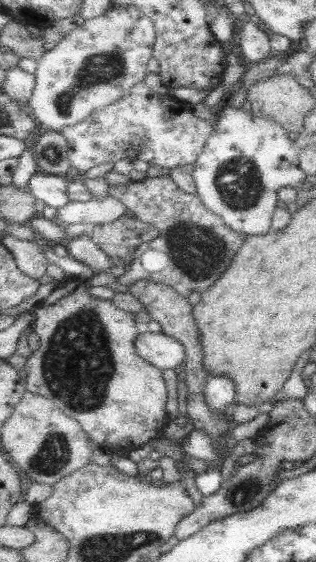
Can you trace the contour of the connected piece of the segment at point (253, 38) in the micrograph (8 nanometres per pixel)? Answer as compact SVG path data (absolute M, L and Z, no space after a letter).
M256 18L243 24L237 36L240 38L245 62L248 65L266 61L275 55L271 32Z

